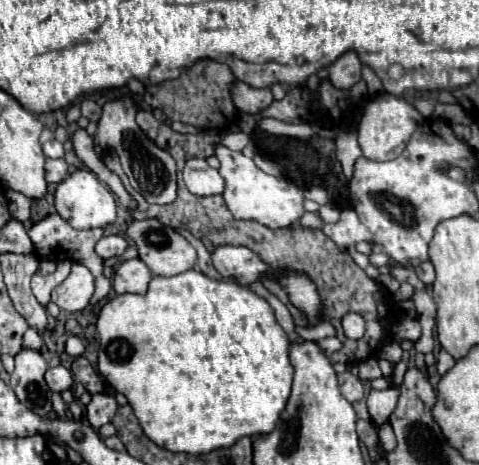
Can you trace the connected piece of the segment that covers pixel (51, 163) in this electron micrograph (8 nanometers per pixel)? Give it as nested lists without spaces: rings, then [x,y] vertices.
[[[45,159],[45,179],[47,183],[59,183],[69,175],[65,159]]]

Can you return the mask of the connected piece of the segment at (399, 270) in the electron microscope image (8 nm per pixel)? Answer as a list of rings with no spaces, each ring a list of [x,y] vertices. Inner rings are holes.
[[[391,265],[391,275],[399,281],[399,283],[411,283],[415,289],[427,289],[419,277],[415,275],[413,269],[407,269],[407,267],[399,267],[399,265]]]

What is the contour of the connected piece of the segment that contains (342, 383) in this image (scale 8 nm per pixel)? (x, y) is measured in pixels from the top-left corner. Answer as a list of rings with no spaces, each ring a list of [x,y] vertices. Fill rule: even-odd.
[[[343,371],[339,373],[339,387],[341,387],[341,393],[347,401],[359,401],[365,397],[365,391],[363,391],[363,383],[359,381],[357,375],[353,375],[351,371]]]

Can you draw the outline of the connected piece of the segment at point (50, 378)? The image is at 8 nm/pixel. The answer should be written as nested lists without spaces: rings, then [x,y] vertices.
[[[63,365],[59,367],[51,367],[47,373],[45,373],[45,381],[49,385],[51,391],[57,391],[57,393],[63,393],[65,389],[71,389],[73,387],[73,375],[69,369],[65,369]]]

